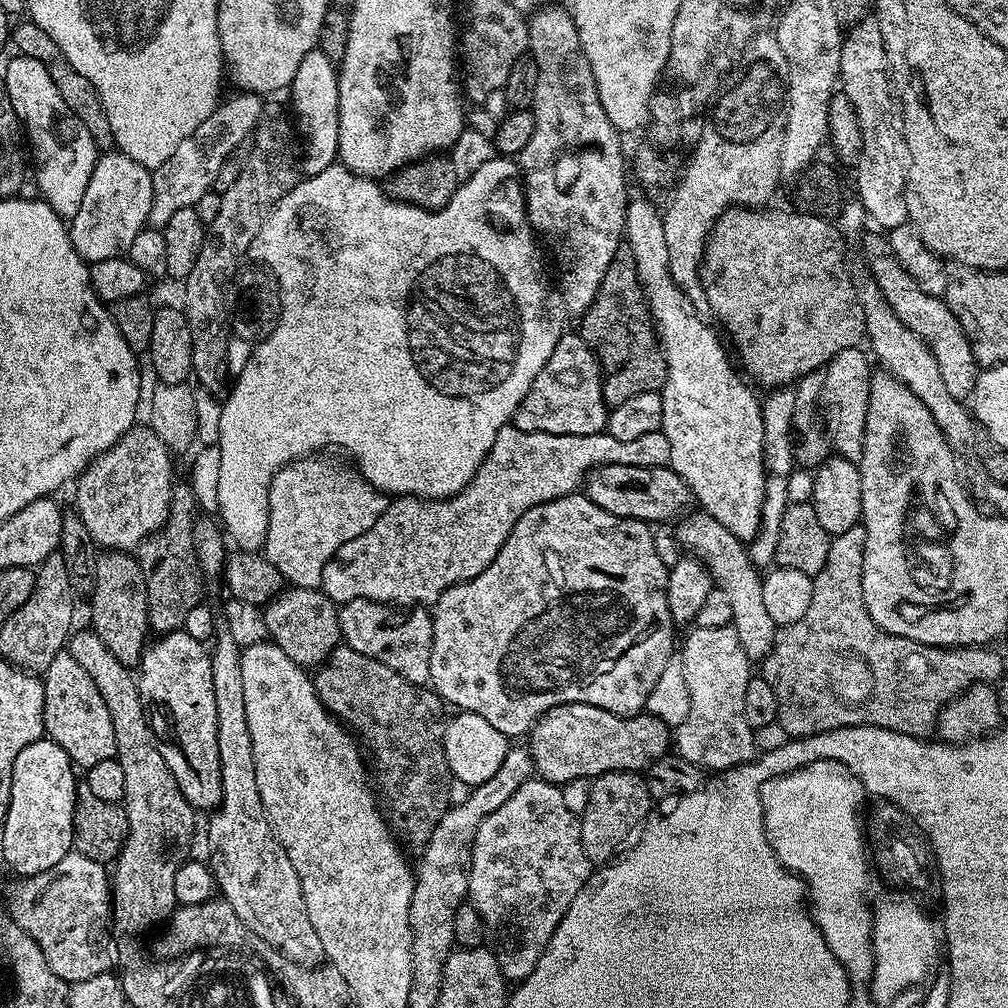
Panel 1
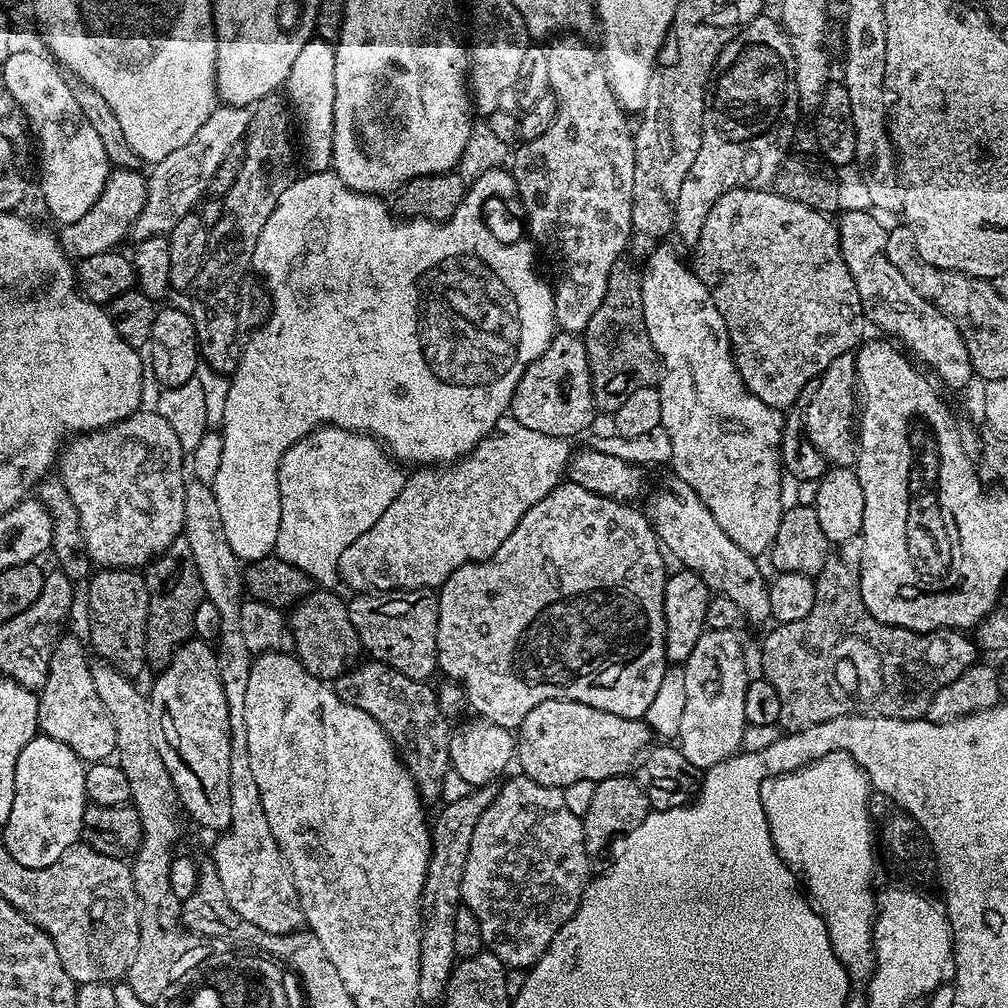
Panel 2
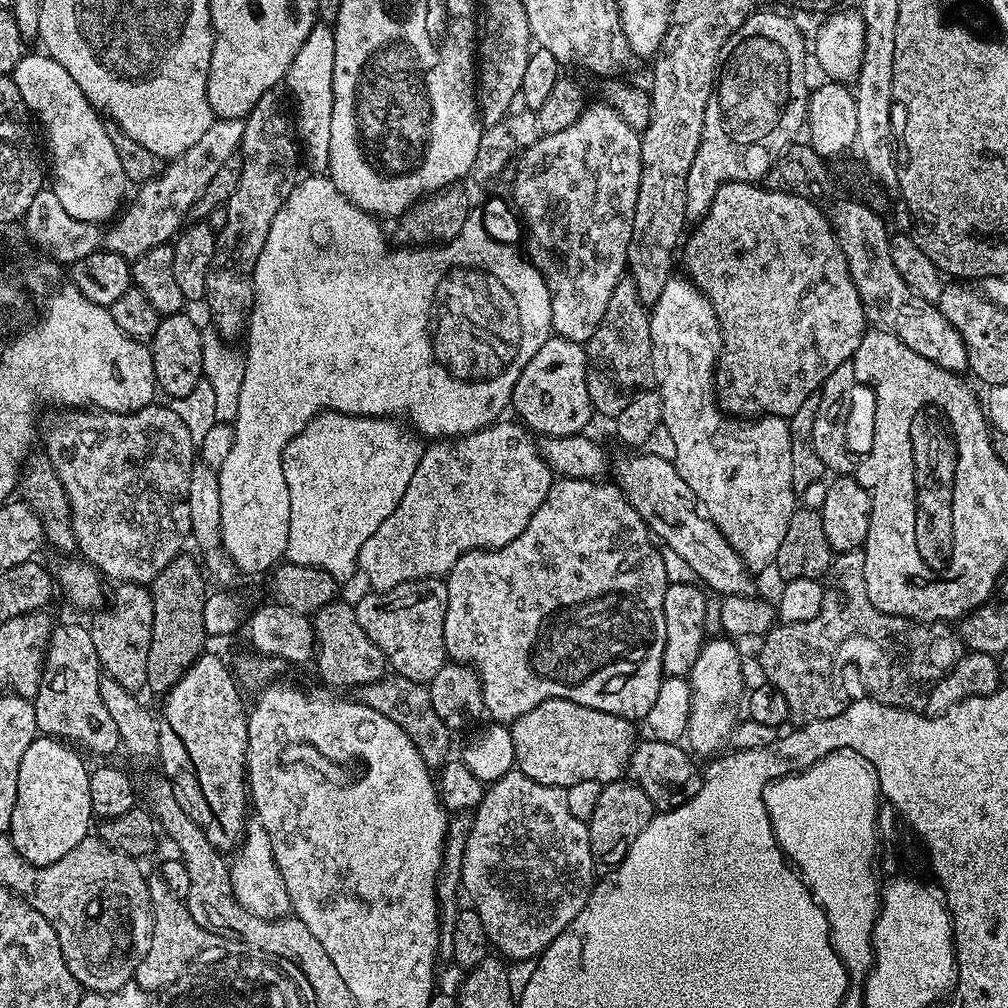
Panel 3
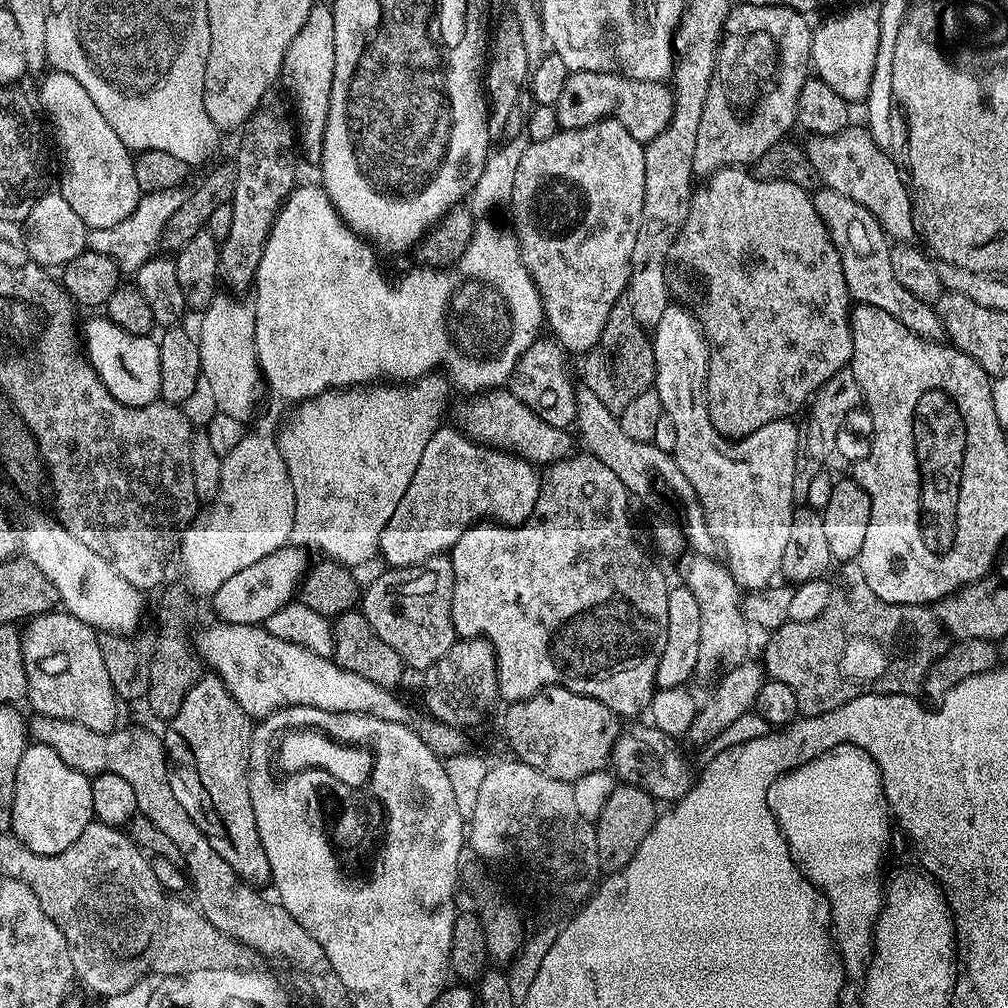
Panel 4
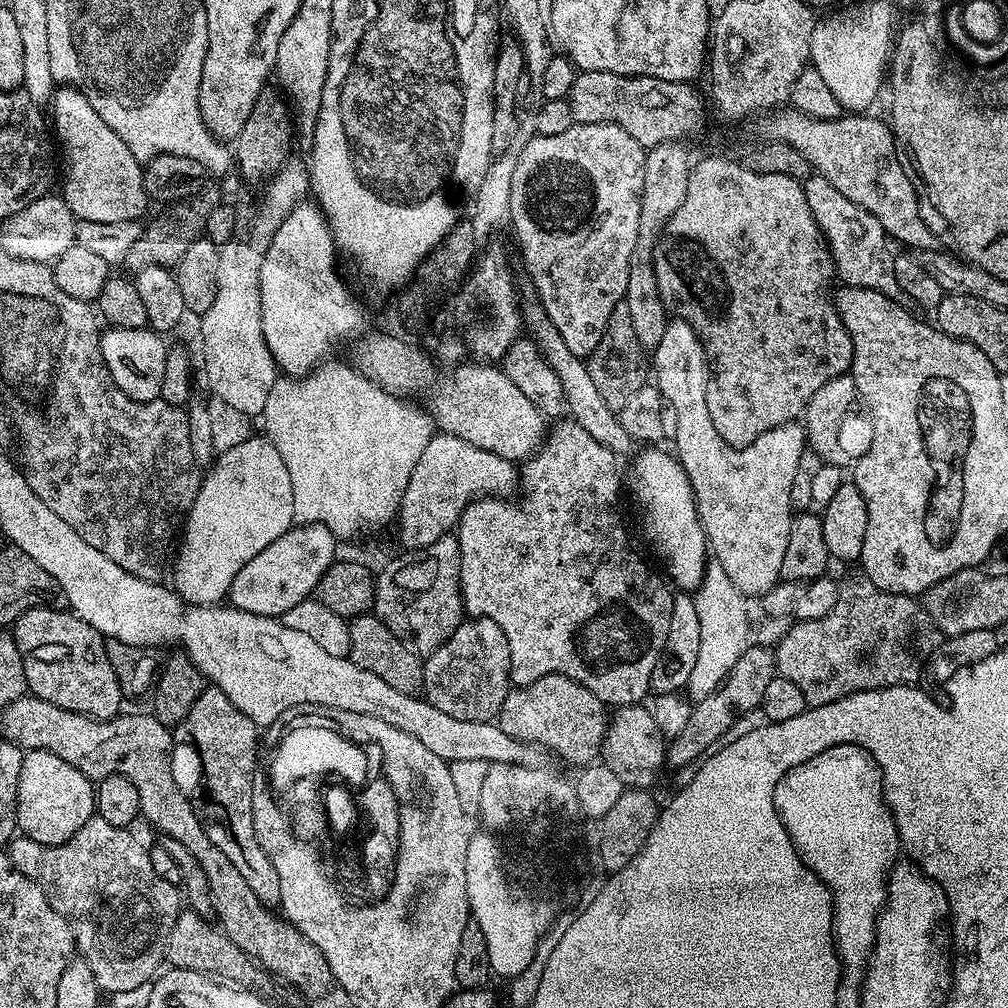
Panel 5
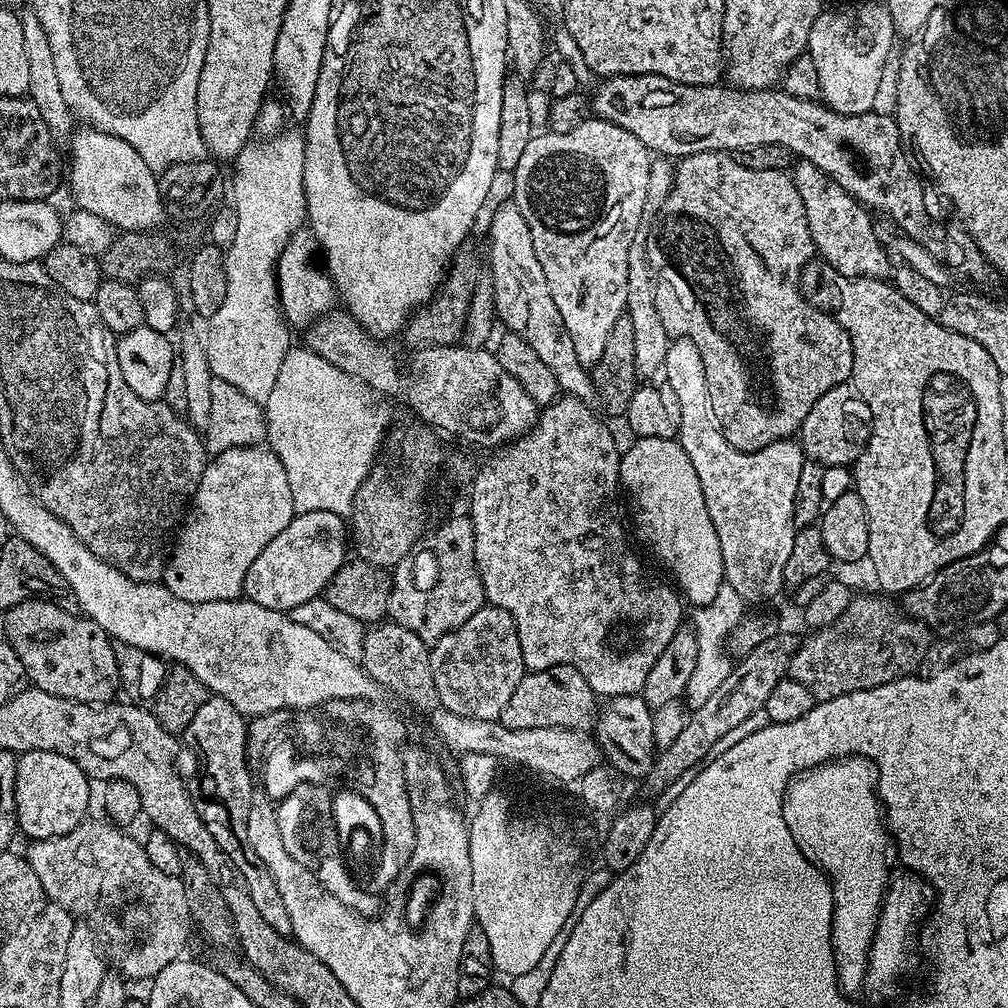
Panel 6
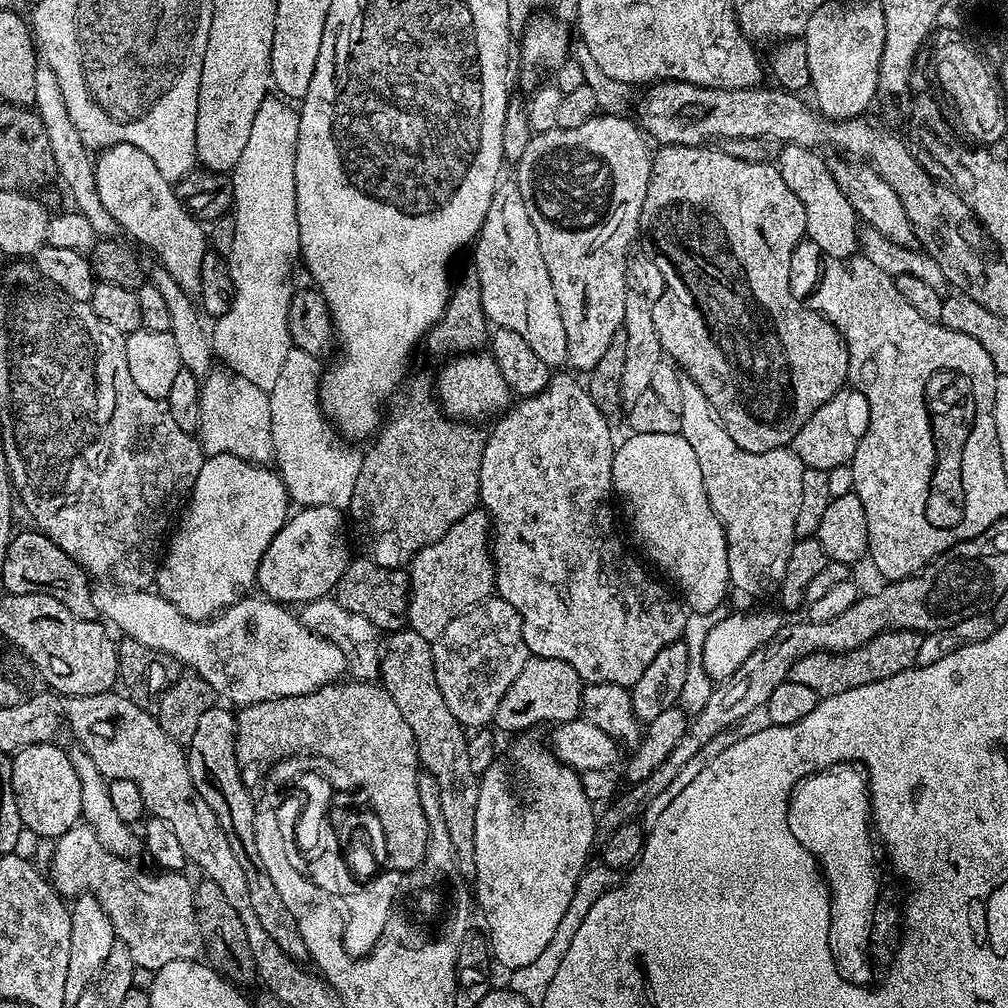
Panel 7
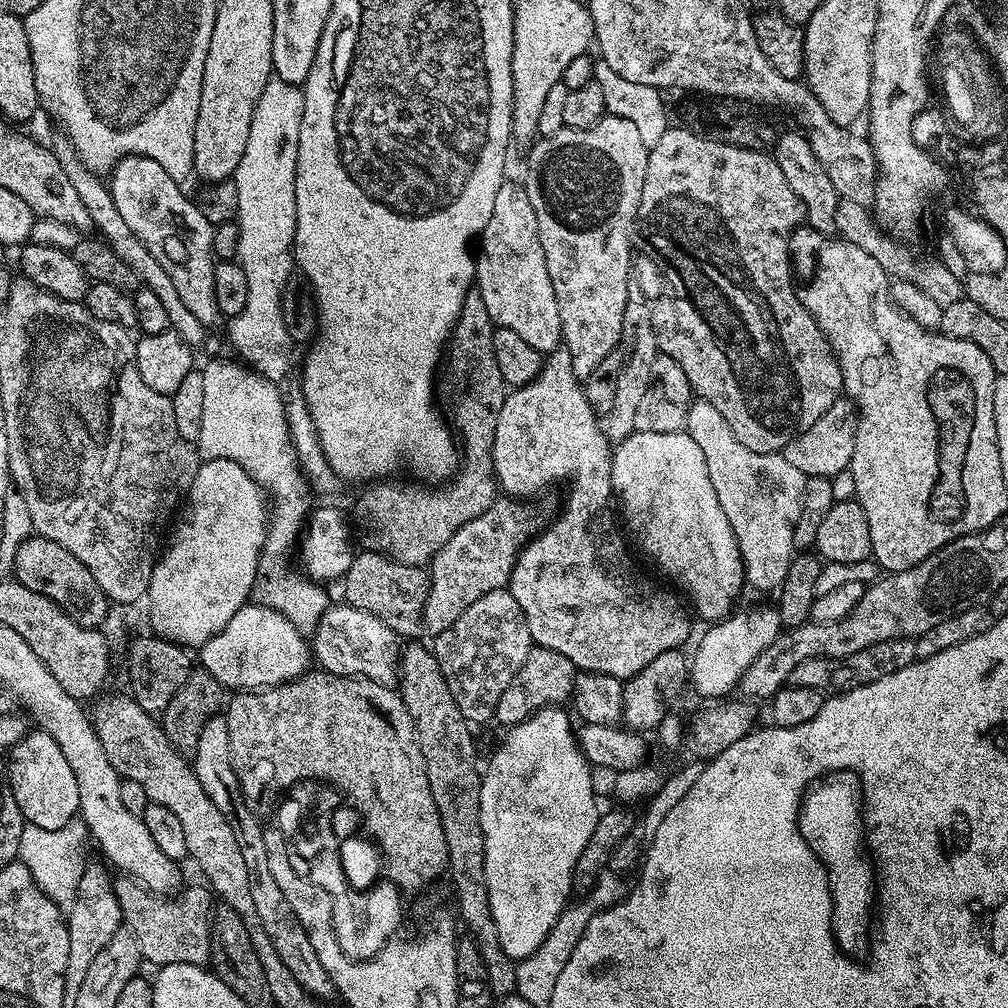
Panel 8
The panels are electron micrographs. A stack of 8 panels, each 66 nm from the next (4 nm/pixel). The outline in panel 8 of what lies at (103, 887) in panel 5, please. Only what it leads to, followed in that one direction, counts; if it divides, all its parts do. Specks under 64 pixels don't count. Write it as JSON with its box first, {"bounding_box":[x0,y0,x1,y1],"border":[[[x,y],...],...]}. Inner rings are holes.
{"bounding_box":[114,878,214,966],"border":[[[120,878],[114,887],[120,915],[127,931],[140,947],[140,955],[155,966],[166,964],[207,965],[212,959],[211,944],[214,907],[207,887],[185,887],[175,898],[149,892],[143,884],[131,878]]]}

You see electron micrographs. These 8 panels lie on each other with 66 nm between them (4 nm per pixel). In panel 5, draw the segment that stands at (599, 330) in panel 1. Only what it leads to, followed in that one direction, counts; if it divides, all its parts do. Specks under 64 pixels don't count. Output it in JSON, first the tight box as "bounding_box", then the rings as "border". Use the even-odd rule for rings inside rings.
{"bounding_box":[586,302,650,413],"border":[[[621,302],[614,306],[610,322],[606,322],[602,342],[598,342],[598,346],[586,360],[590,378],[601,392],[606,406],[610,406],[610,410],[620,413],[622,406],[626,406],[630,398],[634,398],[634,394],[638,394],[638,390],[642,390],[644,385],[649,383],[650,360],[644,356],[647,356],[646,349],[642,342],[638,342],[638,333],[634,331],[634,318],[630,318],[630,306]]]}

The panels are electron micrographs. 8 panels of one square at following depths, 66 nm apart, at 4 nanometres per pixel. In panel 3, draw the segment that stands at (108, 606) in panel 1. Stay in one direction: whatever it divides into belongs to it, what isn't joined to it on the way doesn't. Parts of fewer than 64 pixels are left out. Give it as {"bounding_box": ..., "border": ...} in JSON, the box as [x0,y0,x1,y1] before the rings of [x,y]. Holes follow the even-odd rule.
{"bounding_box":[87,583,154,693],"border":[[[117,583],[113,588],[116,589],[112,592],[112,608],[101,607],[93,611],[92,624],[87,625],[87,630],[90,638],[94,638],[94,650],[100,659],[101,669],[120,686],[126,686],[126,690],[139,693],[148,686],[146,658],[150,655],[154,602],[151,591],[143,584]]]}

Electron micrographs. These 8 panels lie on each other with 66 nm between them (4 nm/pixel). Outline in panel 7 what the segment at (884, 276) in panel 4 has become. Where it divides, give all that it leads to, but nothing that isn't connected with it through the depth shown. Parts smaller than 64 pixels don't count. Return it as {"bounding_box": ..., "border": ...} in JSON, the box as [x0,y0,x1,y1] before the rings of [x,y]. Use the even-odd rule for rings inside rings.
{"bounding_box":[778,144,858,261],"border":[[[784,144],[780,149],[778,167],[786,186],[802,202],[806,210],[806,236],[821,248],[823,255],[830,260],[847,261],[858,252],[858,217],[854,206],[842,194],[838,182],[832,177],[829,161],[819,156],[816,148],[801,144]]]}

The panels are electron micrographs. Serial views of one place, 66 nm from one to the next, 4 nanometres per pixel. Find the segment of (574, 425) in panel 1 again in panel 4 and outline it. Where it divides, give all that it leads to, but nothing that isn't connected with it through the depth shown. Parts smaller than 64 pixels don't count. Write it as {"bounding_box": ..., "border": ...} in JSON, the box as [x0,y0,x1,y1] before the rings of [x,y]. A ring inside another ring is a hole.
{"bounding_box":[510,338,576,429],"border":[[[538,338],[518,358],[516,368],[512,372],[510,391],[517,396],[542,422],[550,422],[550,426],[567,429],[576,423],[576,389],[572,384],[572,372],[568,369],[569,353],[556,343],[555,339]]]}

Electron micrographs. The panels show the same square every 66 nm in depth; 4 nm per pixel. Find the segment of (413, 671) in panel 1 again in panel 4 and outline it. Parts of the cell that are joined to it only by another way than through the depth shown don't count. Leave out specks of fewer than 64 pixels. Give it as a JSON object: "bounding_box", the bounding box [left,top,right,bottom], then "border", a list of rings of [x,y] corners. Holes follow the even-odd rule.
{"bounding_box":[362,554,458,669],"border":[[[441,554],[426,558],[415,568],[389,567],[368,589],[362,592],[362,611],[366,622],[388,646],[394,646],[396,653],[404,660],[409,669],[428,669],[436,662],[458,639],[456,627],[452,624],[452,599],[454,598],[454,570],[452,561],[447,555]]]}

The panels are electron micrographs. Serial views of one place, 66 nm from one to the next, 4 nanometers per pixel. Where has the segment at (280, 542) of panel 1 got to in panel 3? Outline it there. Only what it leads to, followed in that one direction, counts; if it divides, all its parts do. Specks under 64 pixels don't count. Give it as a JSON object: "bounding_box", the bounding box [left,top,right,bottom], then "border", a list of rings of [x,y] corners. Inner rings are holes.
{"bounding_box":[282,410,425,582],"border":[[[331,410],[319,412],[284,447],[282,474],[286,478],[286,490],[290,490],[287,563],[321,568],[338,582],[357,575],[360,551],[366,538],[394,514],[394,506],[402,502],[402,494],[406,494],[406,486],[410,486],[410,478],[414,478],[414,470],[425,450],[425,445],[411,431],[403,432],[396,424],[399,423],[395,419],[383,416],[351,416]]]}

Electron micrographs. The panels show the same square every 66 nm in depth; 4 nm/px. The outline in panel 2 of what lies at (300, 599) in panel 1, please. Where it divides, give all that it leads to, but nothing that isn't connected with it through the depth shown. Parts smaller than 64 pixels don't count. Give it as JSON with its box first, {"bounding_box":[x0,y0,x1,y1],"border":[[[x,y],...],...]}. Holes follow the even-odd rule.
{"bounding_box":[290,590,361,682],"border":[[[313,590],[307,598],[295,605],[290,612],[292,643],[297,660],[325,682],[335,681],[361,659],[360,636],[350,622],[345,597],[335,596],[332,590]],[[360,656],[360,657],[359,657]]]}

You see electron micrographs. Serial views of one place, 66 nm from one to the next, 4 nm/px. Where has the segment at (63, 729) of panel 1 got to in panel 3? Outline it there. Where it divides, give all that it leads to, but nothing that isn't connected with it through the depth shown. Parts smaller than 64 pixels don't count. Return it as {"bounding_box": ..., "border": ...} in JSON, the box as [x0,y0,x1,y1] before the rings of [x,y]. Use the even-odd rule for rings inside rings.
{"bounding_box":[34,623,122,752],"border":[[[83,623],[53,627],[48,652],[44,655],[44,683],[34,697],[37,729],[45,736],[85,744],[92,752],[119,749],[122,741],[118,726],[114,718],[110,718],[106,702],[102,702],[101,675],[94,638],[90,638],[87,627]]]}

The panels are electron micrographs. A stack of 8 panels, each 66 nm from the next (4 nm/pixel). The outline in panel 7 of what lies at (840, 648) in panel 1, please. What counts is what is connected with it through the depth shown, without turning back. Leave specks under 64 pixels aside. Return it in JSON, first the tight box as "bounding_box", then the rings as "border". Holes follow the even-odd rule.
{"bounding_box":[790,630,922,698],"border":[[[894,630],[893,632],[878,634],[870,642],[866,642],[849,652],[815,652],[814,654],[806,654],[806,658],[794,662],[790,679],[794,682],[799,682],[802,686],[810,686],[810,690],[817,692],[821,698],[833,696],[834,694],[843,694],[846,690],[854,690],[854,686],[870,686],[870,682],[882,682],[882,678],[894,678],[894,674],[902,674],[902,670],[917,667],[916,659],[918,658],[921,639],[922,636],[919,632]]]}

